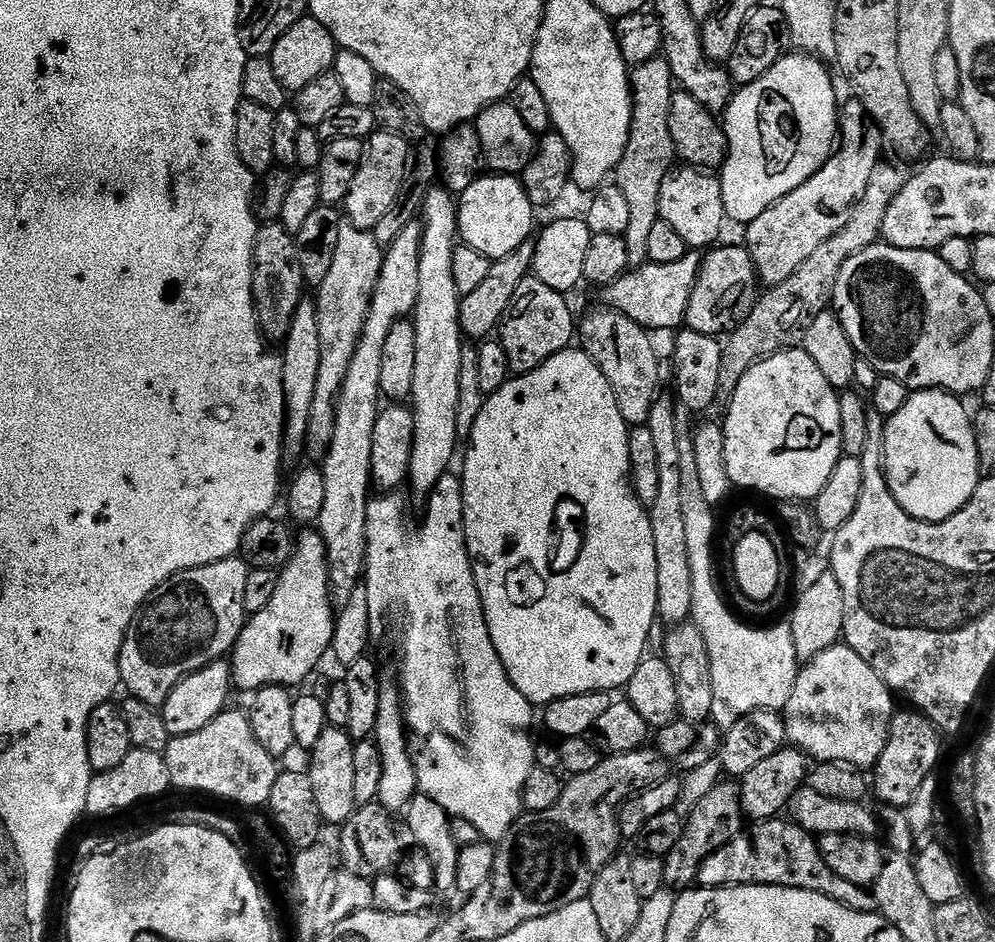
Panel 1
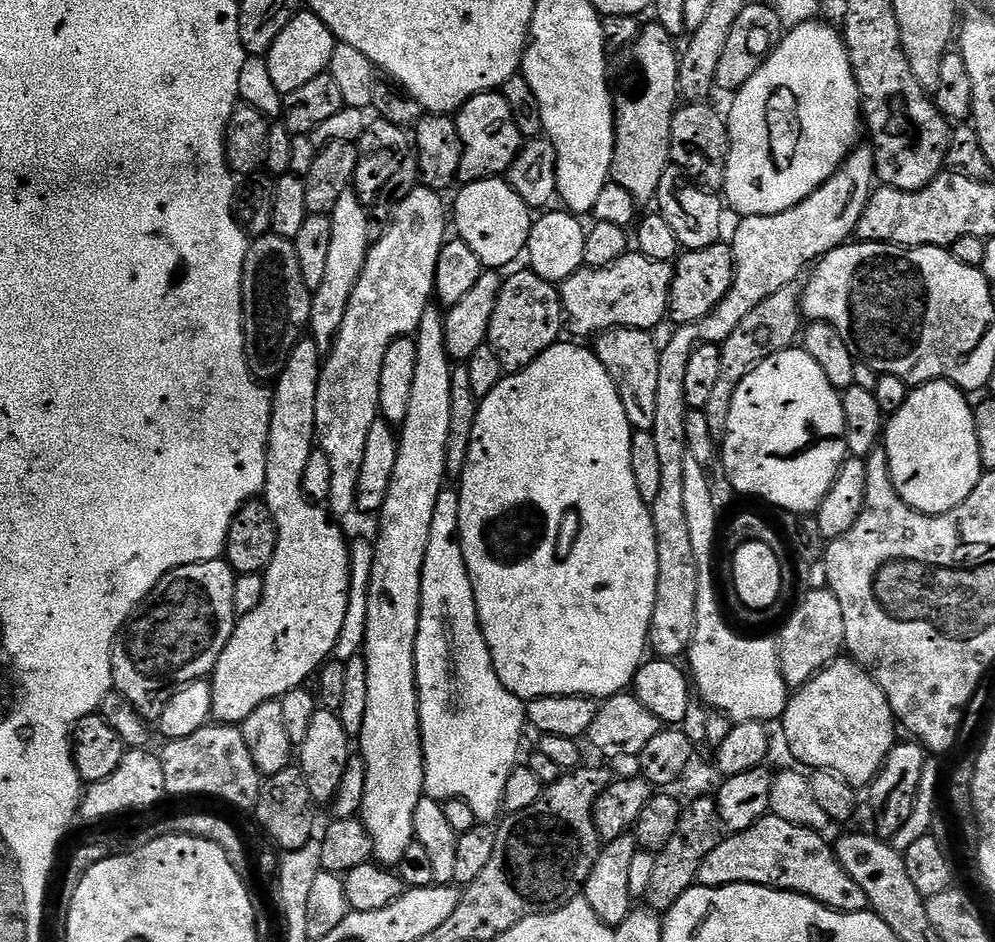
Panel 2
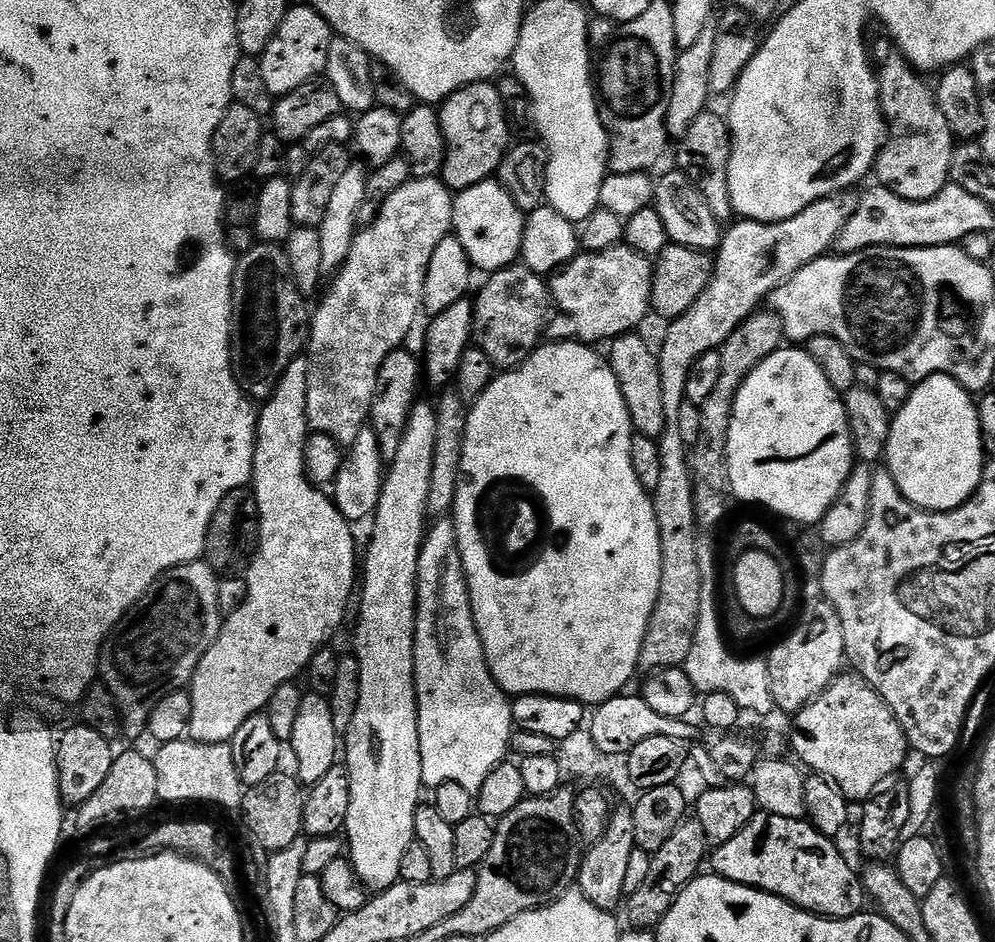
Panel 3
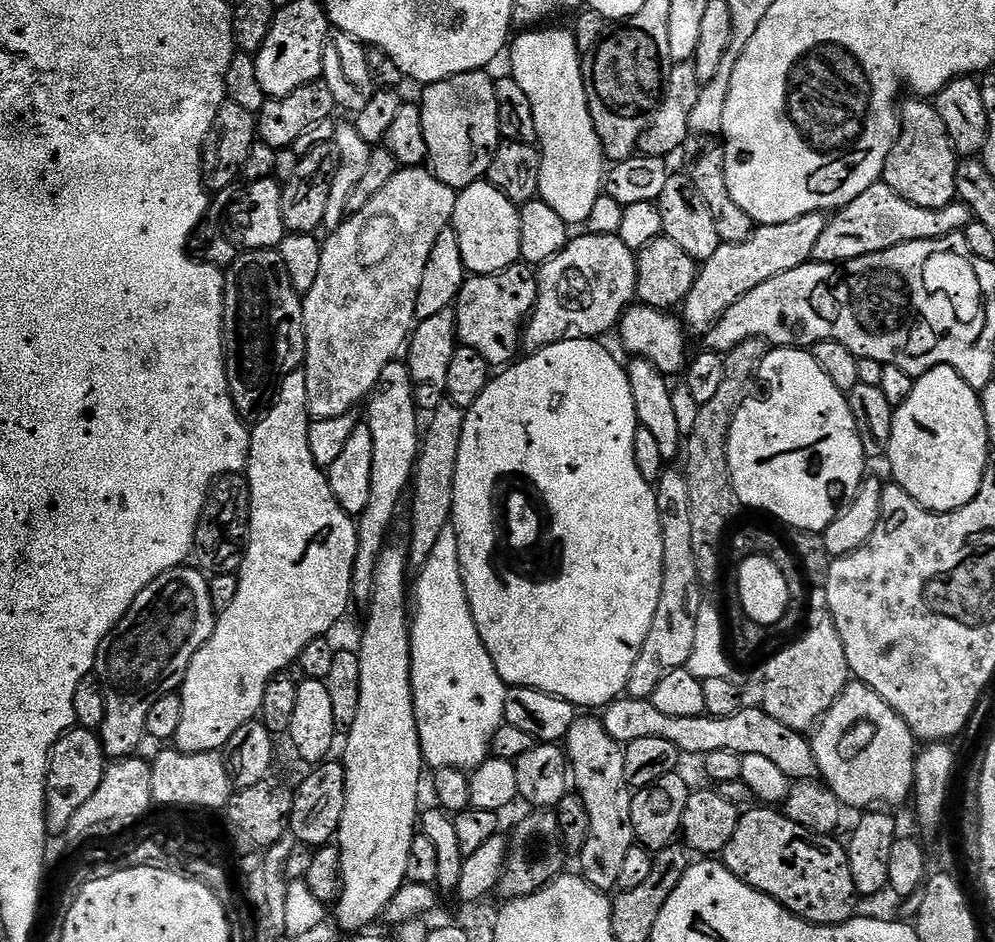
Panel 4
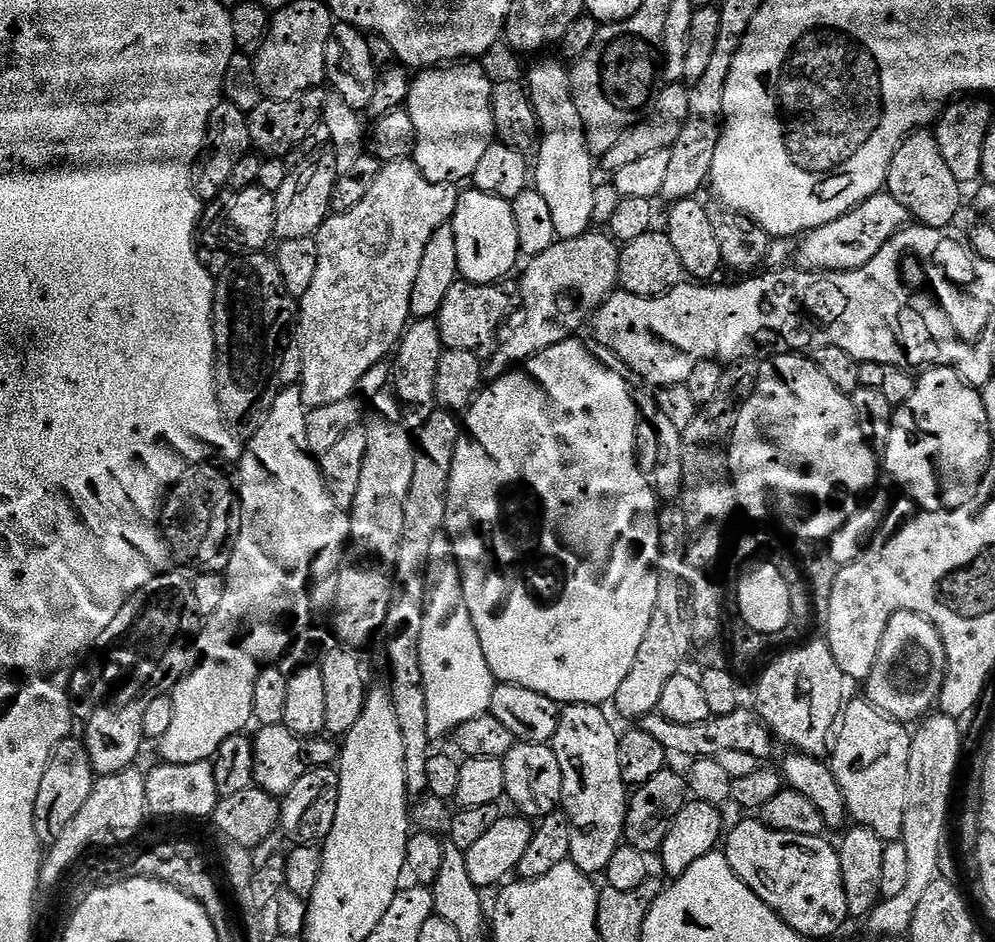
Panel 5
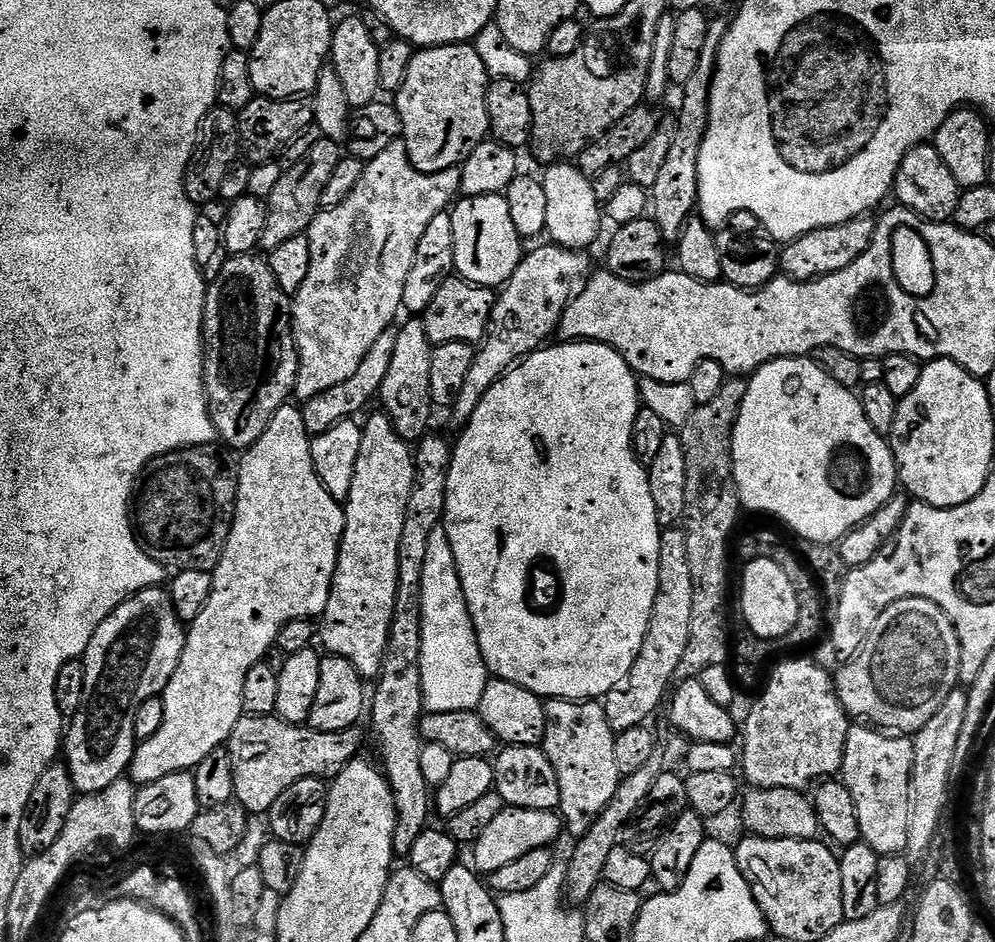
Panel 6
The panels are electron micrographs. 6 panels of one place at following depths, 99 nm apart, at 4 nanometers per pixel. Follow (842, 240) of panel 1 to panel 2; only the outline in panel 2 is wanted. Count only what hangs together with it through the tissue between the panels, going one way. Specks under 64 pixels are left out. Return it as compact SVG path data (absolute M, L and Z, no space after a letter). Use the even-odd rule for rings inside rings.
M795 283L790 286L782 286L782 290L778 290L778 294L770 294L770 298L766 298L766 302L762 302L762 306L750 310L750 314L746 314L746 318L742 318L742 322L738 322L738 330L734 330L734 334L730 334L730 338L724 341L720 349L722 354L722 378L718 378L718 386L714 387L709 401L706 402L706 406L703 408L706 421L709 422L710 430L716 438L723 437L726 422L730 418L730 402L733 401L734 394L737 392L737 387L741 384L742 378L750 370L754 370L760 361L793 347L802 332L800 320L802 321L801 285Z

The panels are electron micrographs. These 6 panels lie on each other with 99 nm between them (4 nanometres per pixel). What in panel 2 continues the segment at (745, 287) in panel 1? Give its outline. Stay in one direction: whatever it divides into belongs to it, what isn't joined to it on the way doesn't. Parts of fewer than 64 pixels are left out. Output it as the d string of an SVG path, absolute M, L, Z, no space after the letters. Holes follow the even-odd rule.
M717 242L705 248L681 251L674 261L672 285L668 295L668 316L673 325L693 324L706 314L710 314L726 298L732 289L732 279L736 262L732 259L732 249L727 243Z

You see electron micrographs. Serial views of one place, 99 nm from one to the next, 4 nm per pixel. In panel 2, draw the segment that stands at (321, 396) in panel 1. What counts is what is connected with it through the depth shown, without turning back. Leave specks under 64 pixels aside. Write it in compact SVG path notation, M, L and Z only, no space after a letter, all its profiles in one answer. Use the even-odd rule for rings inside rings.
M349 190L338 198L338 206L332 211L330 222L330 251L326 261L326 274L322 278L322 286L312 293L308 328L311 339L316 341L321 350L327 349L336 339L342 326L342 318L346 318L346 306L350 302L350 294L354 294L354 286L364 269L368 257L370 241L368 238L369 209L360 203L355 191Z

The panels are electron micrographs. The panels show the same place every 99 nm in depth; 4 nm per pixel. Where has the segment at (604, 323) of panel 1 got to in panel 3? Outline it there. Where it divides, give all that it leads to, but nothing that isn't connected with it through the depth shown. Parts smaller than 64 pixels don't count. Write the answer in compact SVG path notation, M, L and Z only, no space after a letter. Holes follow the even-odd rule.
M640 334L617 336L609 348L612 349L606 352L606 359L618 378L622 398L626 398L626 410L630 414L633 429L641 436L659 439L668 425L668 415L662 403L662 374L658 370L660 357L657 349L653 345L651 348Z

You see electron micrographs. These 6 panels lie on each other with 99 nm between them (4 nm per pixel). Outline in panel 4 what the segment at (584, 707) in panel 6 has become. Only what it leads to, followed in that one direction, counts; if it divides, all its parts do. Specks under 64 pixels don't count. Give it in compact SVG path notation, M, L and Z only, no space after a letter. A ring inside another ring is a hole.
M592 714L581 715L570 726L566 737L570 780L575 795L580 797L586 814L590 818L590 834L580 848L579 875L599 892L611 893L616 888L618 874L626 863L626 854L634 846L630 806L633 789L626 782L624 769L624 748L610 734L606 734L603 719L596 720Z

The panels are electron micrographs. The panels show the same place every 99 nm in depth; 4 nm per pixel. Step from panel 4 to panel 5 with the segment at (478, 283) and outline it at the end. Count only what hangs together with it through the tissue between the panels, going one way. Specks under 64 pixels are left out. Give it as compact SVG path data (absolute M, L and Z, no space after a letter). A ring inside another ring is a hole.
M460 278L454 286L450 286L434 319L440 327L440 341L444 343L445 349L465 348L484 354L497 343L501 327L509 312L508 296L500 286L471 284L468 280Z

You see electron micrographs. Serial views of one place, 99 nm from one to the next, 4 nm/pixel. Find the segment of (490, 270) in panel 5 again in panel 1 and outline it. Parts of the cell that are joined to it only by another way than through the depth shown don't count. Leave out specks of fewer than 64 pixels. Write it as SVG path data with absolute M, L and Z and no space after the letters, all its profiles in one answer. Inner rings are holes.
M481 175L465 192L459 193L459 239L489 260L501 260L506 258L506 254L514 254L533 239L532 212L534 213L534 206L523 183L515 175Z

